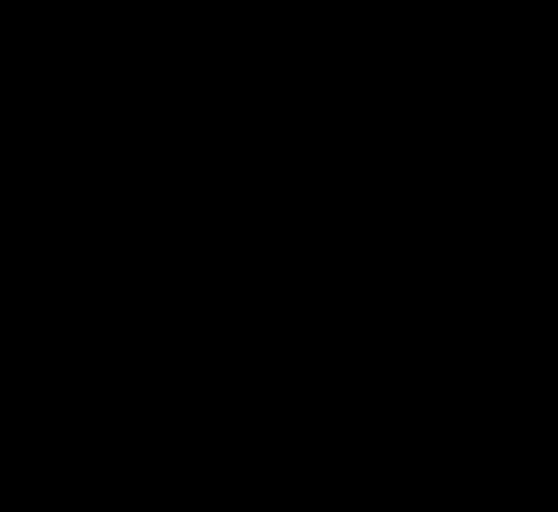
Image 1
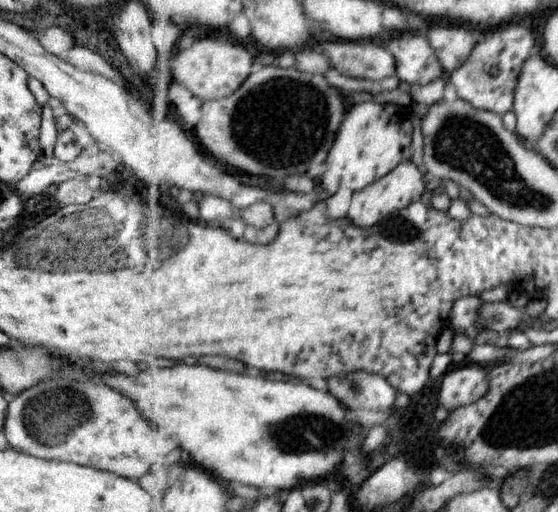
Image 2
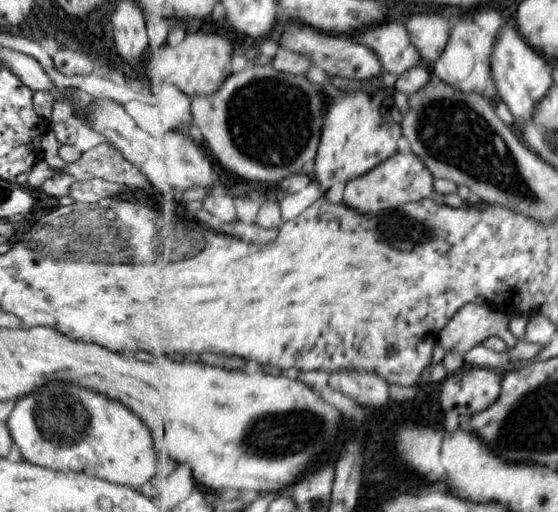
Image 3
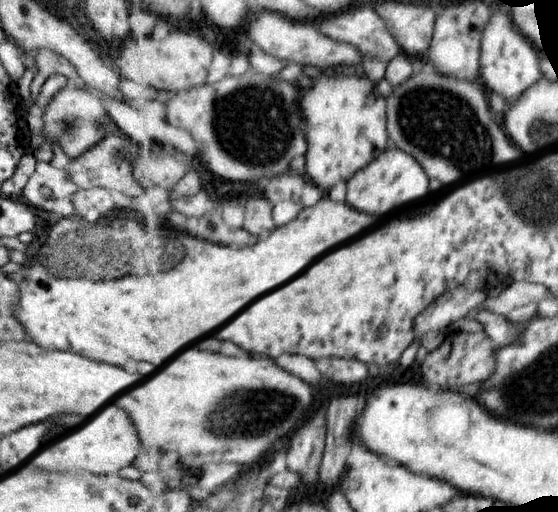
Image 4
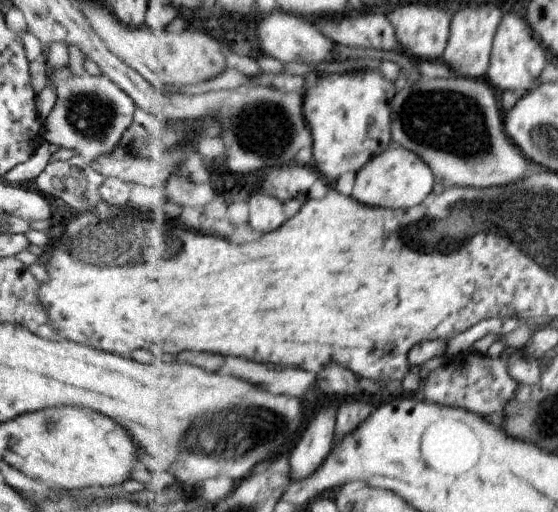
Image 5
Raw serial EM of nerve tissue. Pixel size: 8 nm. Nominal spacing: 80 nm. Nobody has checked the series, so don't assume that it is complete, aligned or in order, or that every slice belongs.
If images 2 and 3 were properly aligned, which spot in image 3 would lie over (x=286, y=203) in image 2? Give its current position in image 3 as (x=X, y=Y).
(x=289, y=204)

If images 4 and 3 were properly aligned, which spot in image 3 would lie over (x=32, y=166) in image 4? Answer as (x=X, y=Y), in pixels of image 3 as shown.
(x=48, y=160)

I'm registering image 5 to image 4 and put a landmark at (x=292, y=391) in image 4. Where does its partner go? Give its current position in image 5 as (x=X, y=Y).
(x=300, y=410)

